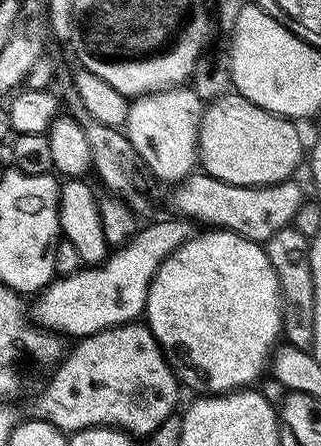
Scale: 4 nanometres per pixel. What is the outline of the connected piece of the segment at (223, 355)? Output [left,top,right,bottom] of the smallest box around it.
[144,231,283,393]

